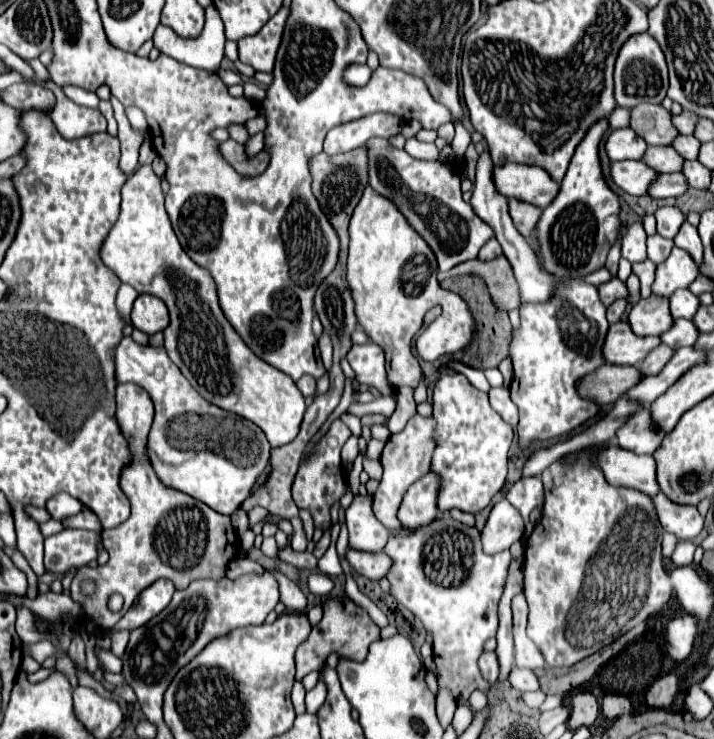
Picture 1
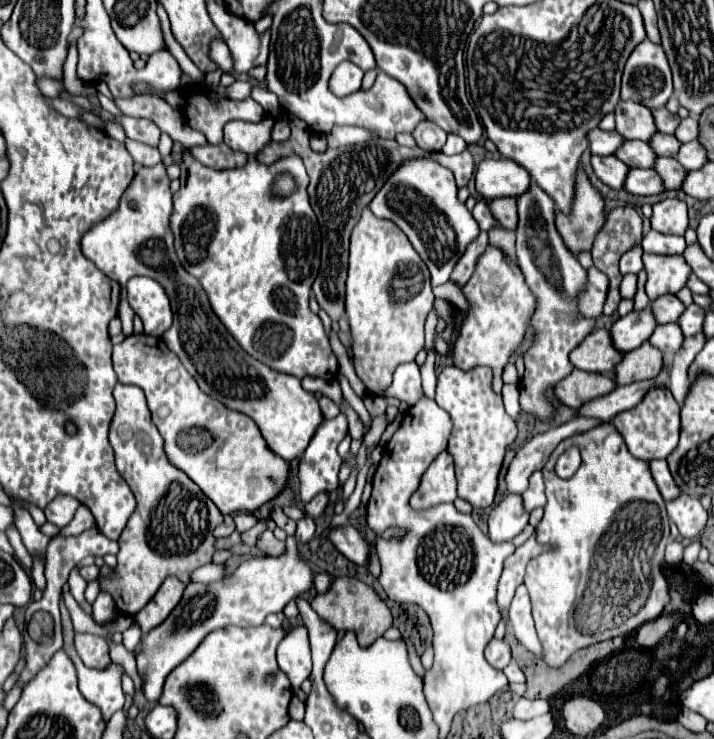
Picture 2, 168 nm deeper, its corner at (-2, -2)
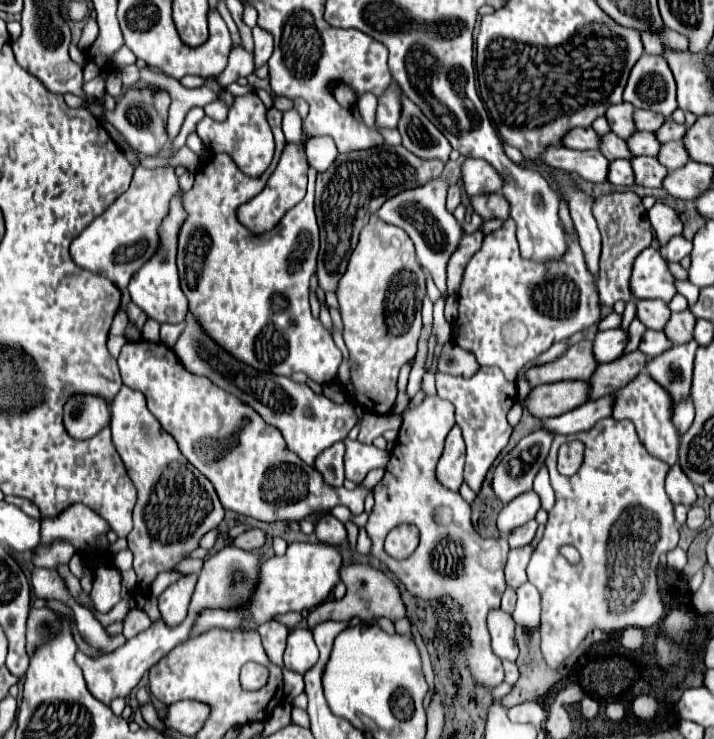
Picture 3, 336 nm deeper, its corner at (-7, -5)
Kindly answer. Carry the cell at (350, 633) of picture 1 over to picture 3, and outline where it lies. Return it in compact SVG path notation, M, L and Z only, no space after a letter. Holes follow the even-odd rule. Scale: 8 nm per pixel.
M369 564L343 566L341 580L347 586L347 594L341 600L331 600L331 602L325 602L323 606L317 606L315 610L311 610L309 618L307 618L309 630L313 630L317 624L321 624L325 620L351 620L353 616L359 616L363 622L373 624L375 618L379 618L379 616L387 616L391 620L405 616L405 604L403 604L397 584L381 570L377 570Z

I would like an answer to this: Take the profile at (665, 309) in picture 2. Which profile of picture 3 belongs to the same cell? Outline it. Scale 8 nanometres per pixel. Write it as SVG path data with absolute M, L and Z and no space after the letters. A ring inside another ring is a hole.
M637 300L635 316L647 328L663 330L663 324L667 324L667 318L671 316L671 310L667 308L667 302L663 302L663 300Z

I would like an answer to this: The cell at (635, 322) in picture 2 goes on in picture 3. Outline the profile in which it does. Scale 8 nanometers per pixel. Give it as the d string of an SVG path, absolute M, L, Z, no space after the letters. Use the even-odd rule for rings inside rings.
M621 328L597 332L597 336L593 340L593 358L595 358L595 362L601 364L601 362L617 360L623 354L625 344L627 344L627 332L623 332Z

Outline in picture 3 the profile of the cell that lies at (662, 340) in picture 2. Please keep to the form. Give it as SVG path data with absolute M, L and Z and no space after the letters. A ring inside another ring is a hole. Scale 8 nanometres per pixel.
M647 330L641 338L641 344L639 344L639 350L643 354L647 354L649 358L661 354L667 348L671 348L671 342L667 342L667 336L663 332L657 332L657 330Z

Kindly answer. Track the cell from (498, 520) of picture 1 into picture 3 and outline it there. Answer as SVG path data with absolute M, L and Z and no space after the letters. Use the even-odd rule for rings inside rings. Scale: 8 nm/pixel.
M533 490L521 494L515 500L511 500L509 504L505 504L505 508L499 512L499 518L497 518L497 526L499 526L501 534L507 536L515 526L521 526L523 522L529 522L531 518L535 518L539 508L541 508L539 496Z

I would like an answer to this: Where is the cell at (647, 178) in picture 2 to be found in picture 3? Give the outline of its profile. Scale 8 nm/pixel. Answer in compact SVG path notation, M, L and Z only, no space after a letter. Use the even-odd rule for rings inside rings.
M611 160L609 162L609 172L607 172L607 180L615 186L633 186L635 178L631 174L631 164L629 160Z

